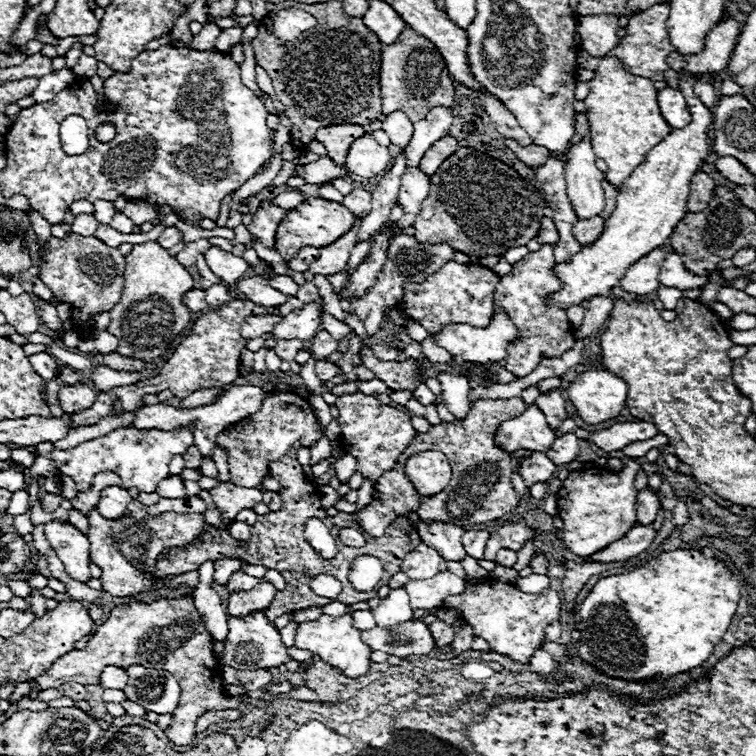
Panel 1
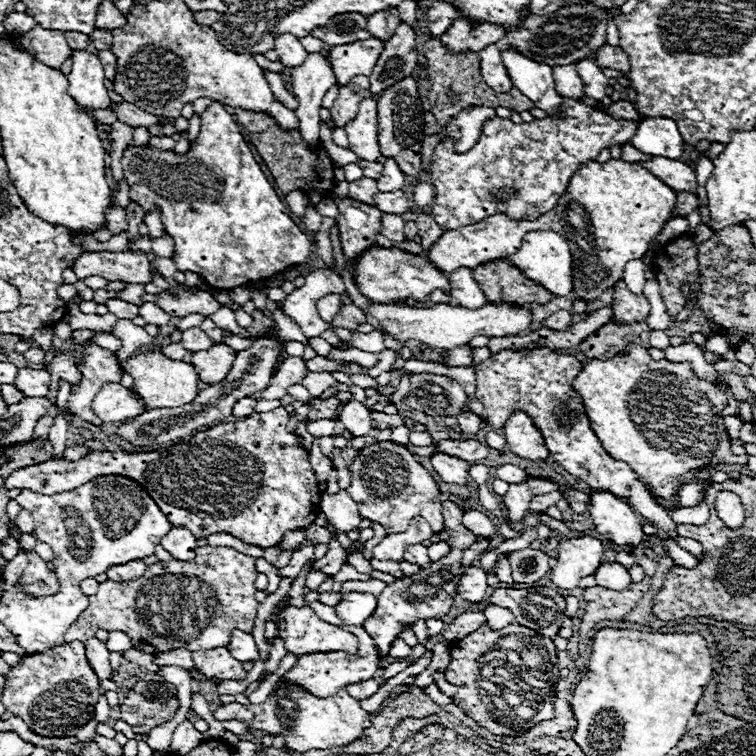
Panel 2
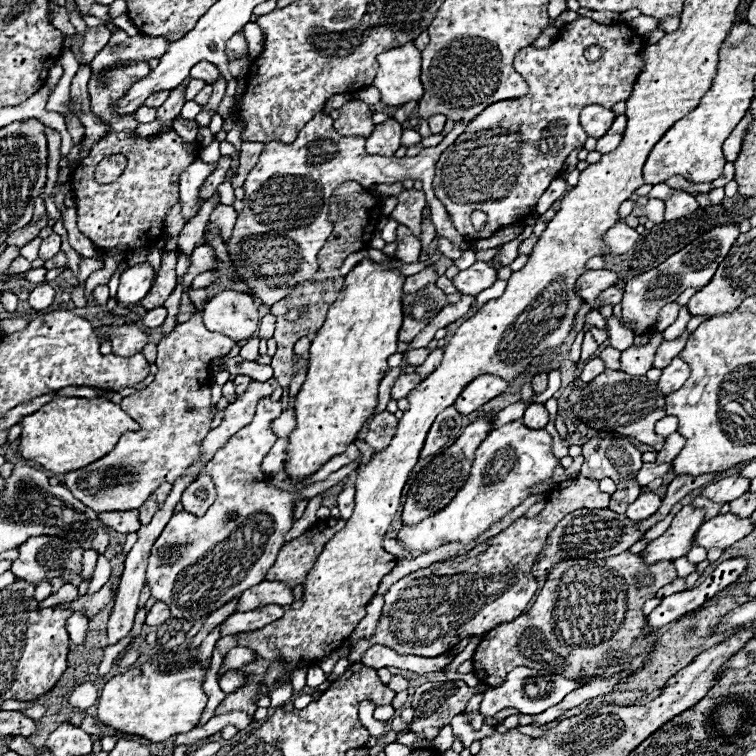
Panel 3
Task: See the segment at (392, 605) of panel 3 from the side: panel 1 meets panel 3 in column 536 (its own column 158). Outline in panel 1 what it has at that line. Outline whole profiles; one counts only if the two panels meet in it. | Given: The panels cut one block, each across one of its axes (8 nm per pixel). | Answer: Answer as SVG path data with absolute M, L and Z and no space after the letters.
M130 500L124 516L116 520L104 518L96 508L88 514L88 540L90 540L90 558L96 566L102 568L102 590L112 596L126 598L142 590L154 588L154 566L158 556L172 546L186 546L196 540L204 528L204 514L178 514L164 512L160 516L150 516L146 506L138 500Z

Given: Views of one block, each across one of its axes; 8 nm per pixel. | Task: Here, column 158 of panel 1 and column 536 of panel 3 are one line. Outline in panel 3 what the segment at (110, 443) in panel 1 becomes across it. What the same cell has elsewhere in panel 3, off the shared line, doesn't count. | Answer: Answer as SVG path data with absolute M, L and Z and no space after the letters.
M520 420L504 424L490 432L480 444L472 472L464 488L442 512L422 520L416 526L402 526L398 532L406 550L430 552L448 542L468 544L488 530L506 512L530 496L530 486L552 476L558 460L552 456L552 436L545 429L526 428Z

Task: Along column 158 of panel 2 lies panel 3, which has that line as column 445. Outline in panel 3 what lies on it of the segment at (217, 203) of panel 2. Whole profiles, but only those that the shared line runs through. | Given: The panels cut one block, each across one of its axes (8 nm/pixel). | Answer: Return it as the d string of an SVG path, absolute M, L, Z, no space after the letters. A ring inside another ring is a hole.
M578 16L574 22L562 26L560 36L548 48L526 46L516 54L514 70L526 80L528 94L522 98L490 104L490 108L478 114L468 124L466 132L460 134L458 140L450 148L446 148L446 152L442 152L436 164L434 194L446 206L448 218L466 240L492 238L498 230L514 226L522 216L532 214L538 198L544 194L550 182L560 176L562 164L568 154L582 147L588 138L579 121L580 110L586 104L602 104L606 108L612 108L614 104L628 100L638 74L646 66L646 60L642 56L646 44L646 38L638 36L628 24L602 26L590 18ZM592 44L602 46L602 56L596 62L584 58L584 50ZM474 210L482 210L488 216L484 230L474 230L470 222L470 214Z

